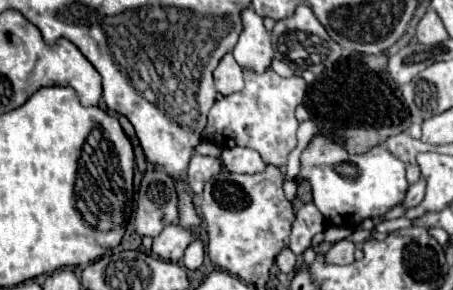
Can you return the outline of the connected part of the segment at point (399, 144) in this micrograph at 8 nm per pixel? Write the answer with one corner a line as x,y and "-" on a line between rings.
406,132
396,134
396,136
390,136
390,138
386,140
386,148
388,148
394,156
398,156
398,160
402,160
402,162
406,164
406,174
408,174
408,182
410,182
410,184
418,182
418,178
420,178
420,168
418,168
418,162
416,162
416,154
434,150
434,146
424,144
422,140
414,140
414,138
408,136

